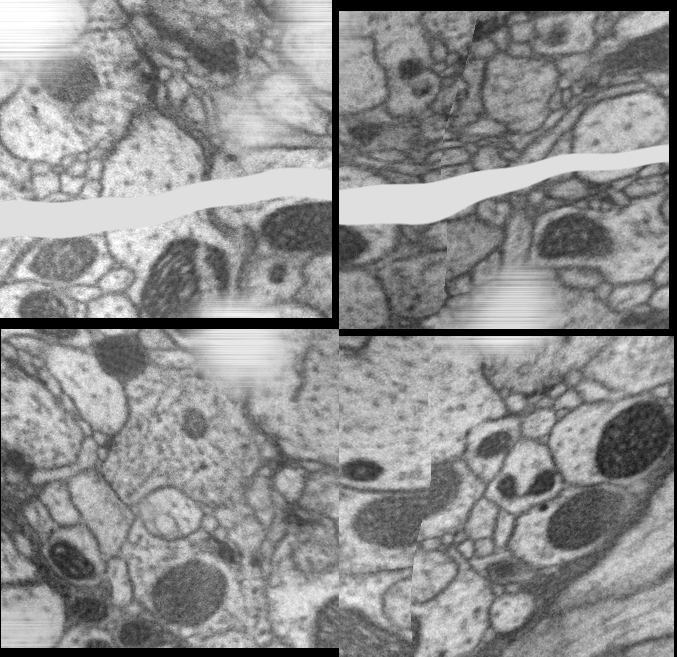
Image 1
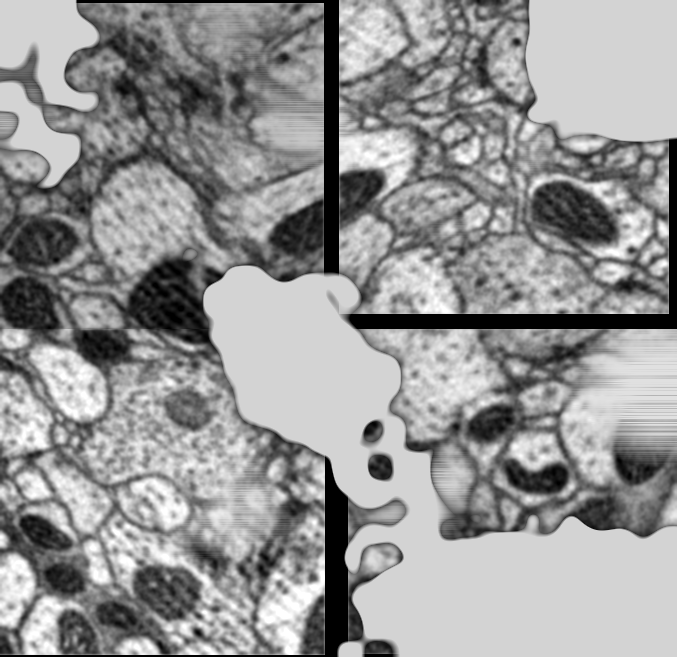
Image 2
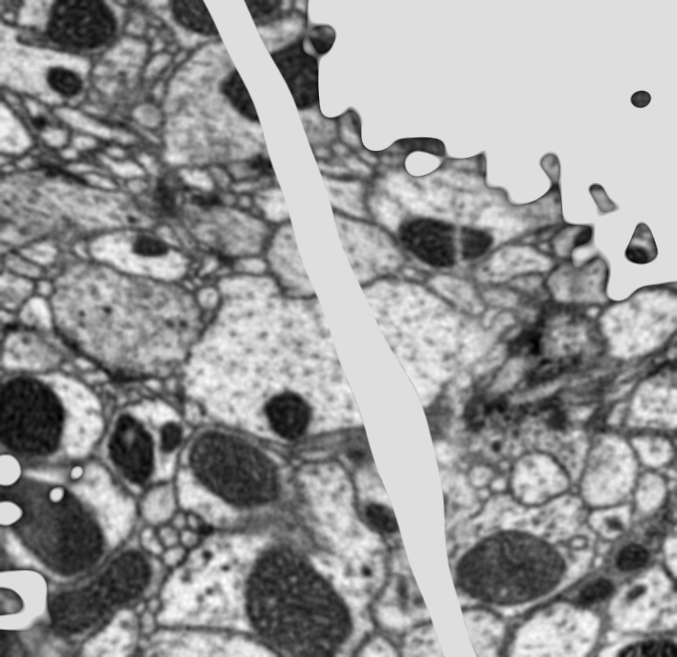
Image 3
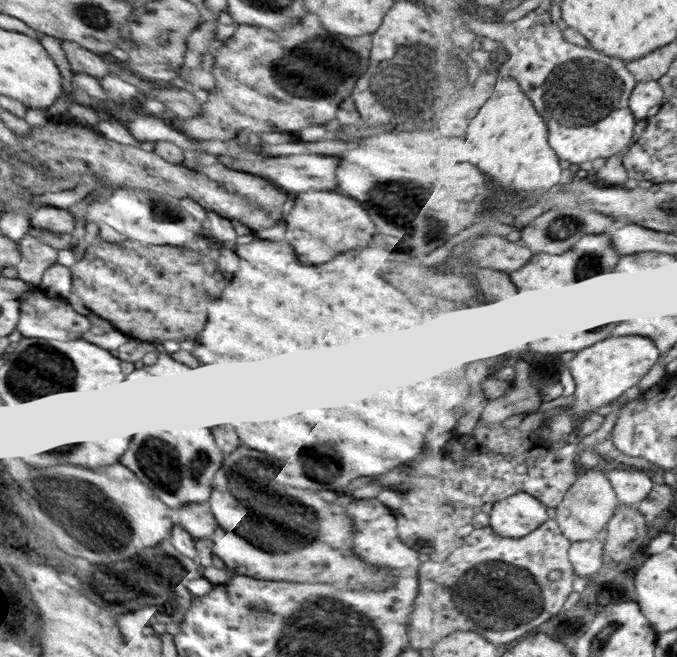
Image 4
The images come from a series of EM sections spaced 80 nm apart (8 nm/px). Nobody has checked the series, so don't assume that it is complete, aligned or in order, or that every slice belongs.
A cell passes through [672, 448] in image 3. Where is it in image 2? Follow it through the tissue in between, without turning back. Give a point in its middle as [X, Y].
[32, 485]

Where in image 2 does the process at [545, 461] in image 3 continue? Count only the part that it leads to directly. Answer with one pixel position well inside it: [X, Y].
[155, 503]

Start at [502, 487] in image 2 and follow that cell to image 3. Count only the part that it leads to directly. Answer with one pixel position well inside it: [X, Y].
[145, 443]

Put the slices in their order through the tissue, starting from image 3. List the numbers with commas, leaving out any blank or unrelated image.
3, 4, 1, 2

